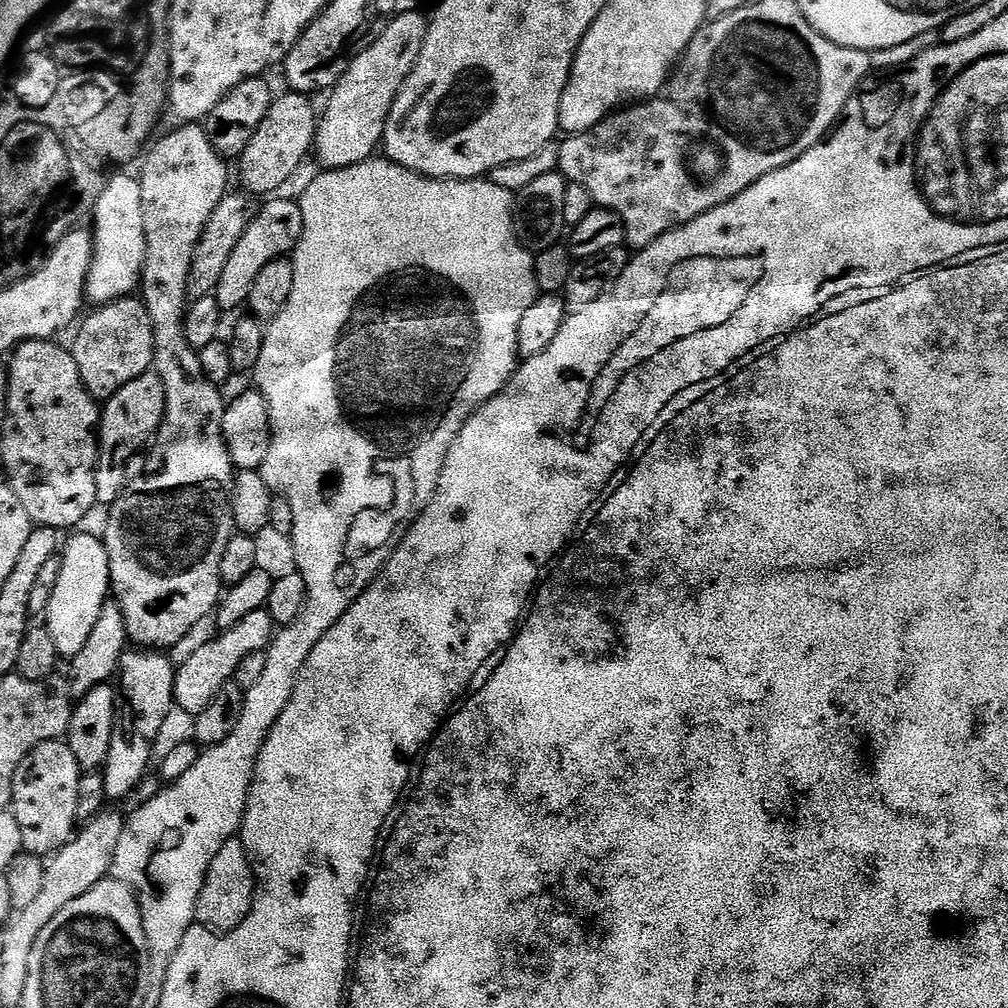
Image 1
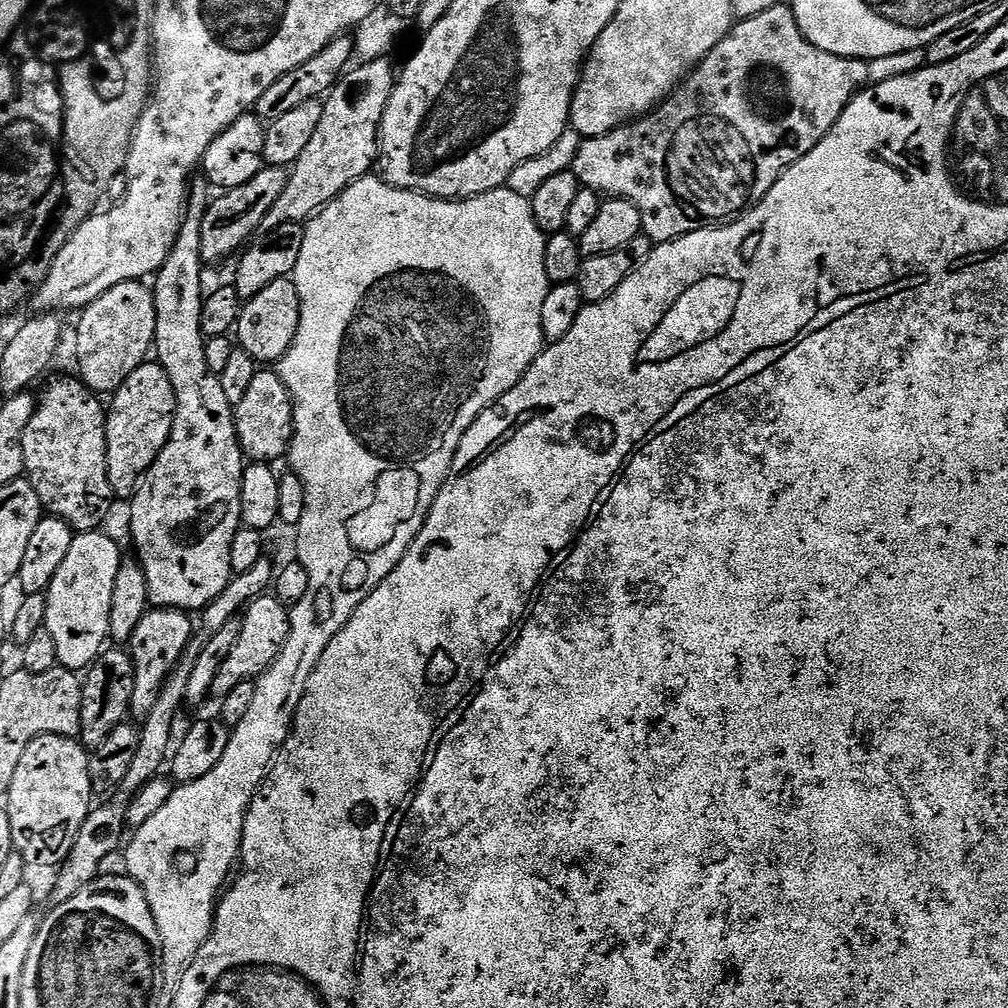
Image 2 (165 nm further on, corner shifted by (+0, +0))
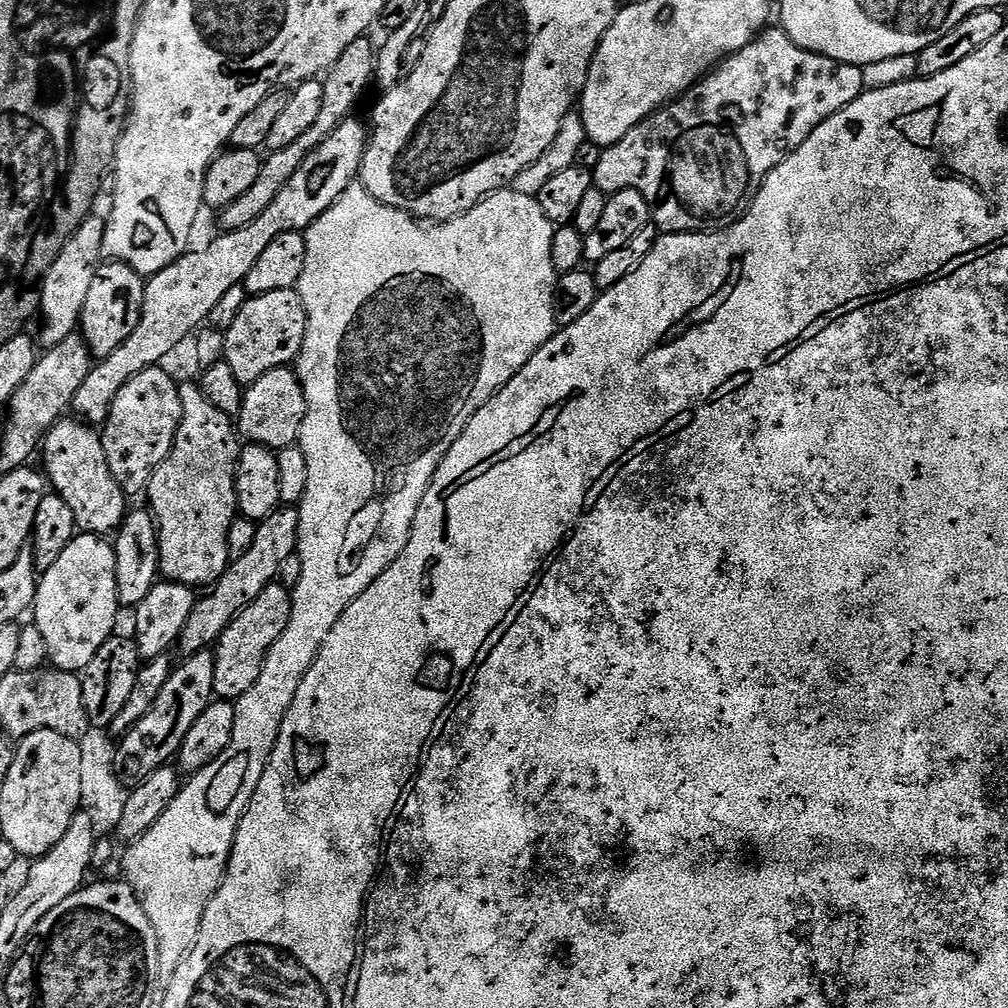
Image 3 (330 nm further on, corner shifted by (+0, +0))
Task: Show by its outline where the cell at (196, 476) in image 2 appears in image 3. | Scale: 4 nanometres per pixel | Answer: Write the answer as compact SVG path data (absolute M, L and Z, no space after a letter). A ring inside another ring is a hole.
M181 383L180 397L184 403L180 429L172 453L161 462L154 478L148 483L146 499L152 503L150 511L156 518L156 527L160 530L161 577L174 584L187 584L193 590L204 590L218 583L230 563L228 539L230 526L238 518L236 467L240 461L242 440L233 417L222 414L218 406L208 401L199 383Z

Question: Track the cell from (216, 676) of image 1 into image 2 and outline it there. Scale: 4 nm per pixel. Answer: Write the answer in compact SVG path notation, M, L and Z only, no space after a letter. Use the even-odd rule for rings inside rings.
M265 594L256 600L251 600L242 612L238 642L234 642L234 650L230 650L226 662L222 662L222 670L214 674L211 695L223 698L226 694L230 694L230 690L234 690L234 686L259 678L286 646L291 625L292 617L289 609L282 601L277 600L275 595Z

